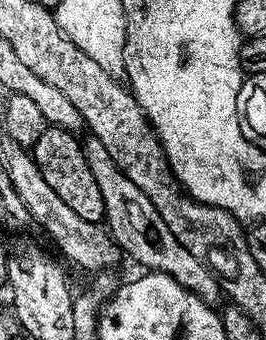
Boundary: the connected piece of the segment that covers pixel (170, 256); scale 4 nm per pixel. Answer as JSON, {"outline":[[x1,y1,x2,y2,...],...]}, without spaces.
{"outline":[[88,135,86,139,85,153,89,170,93,172,97,190,101,190,104,202,105,228,111,240,117,245,118,251,128,252,143,267,140,269,163,272,176,280,185,290,199,296,204,303,218,305,219,296,221,300,221,289,214,274,204,264,197,262,197,258,193,258,193,254,189,254,189,250,185,250,185,246,181,246,181,242,177,242,173,234,169,234,169,226,161,222,157,206,153,206,153,202,149,202,149,198,145,198,145,194,141,194,141,190,137,190,137,186,133,186,133,182,129,182,129,178,121,174,121,170,117,170,105,146,101,146,101,142,97,142,95,136]]}

